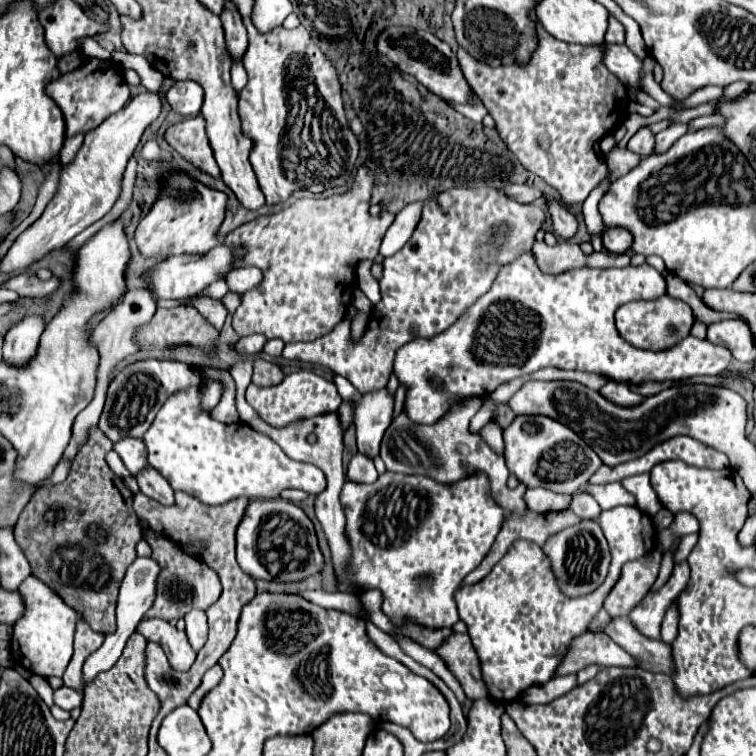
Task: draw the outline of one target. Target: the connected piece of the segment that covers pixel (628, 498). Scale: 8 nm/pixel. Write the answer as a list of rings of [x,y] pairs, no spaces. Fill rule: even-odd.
[[[613,482],[613,484],[603,484],[603,486],[595,486],[595,484],[587,484],[583,486],[597,502],[603,510],[621,506],[621,504],[629,504],[633,506],[633,496],[621,486],[621,482]]]

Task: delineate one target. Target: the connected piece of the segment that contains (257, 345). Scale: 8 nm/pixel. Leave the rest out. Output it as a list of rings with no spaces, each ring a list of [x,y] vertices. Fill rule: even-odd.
[[[253,334],[253,336],[245,336],[245,338],[239,338],[239,342],[235,344],[235,352],[239,354],[257,354],[261,352],[263,344],[265,344],[265,336],[259,336],[259,334]]]

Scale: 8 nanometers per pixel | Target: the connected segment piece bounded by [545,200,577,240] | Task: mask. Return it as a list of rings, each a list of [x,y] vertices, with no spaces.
[[[555,200],[545,202],[545,206],[547,206],[547,214],[549,214],[551,220],[553,220],[555,232],[557,232],[561,238],[565,238],[565,240],[573,238],[573,234],[577,232],[577,220],[575,220],[575,216],[573,216],[571,212],[567,212],[567,208],[565,208],[563,204],[555,202]]]

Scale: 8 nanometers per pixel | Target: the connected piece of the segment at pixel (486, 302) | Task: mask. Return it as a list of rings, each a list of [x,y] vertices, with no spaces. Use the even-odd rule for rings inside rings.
[[[531,250],[523,252],[517,260],[501,266],[489,292],[471,304],[451,328],[431,338],[415,338],[397,350],[395,374],[407,386],[405,410],[413,422],[433,424],[447,412],[453,398],[487,396],[501,384],[545,366],[595,372],[625,384],[721,374],[733,360],[725,346],[687,336],[675,346],[655,352],[635,348],[619,334],[615,326],[619,306],[665,294],[665,278],[649,264],[547,274],[537,266]],[[435,380],[443,382],[443,392],[433,386]]]

